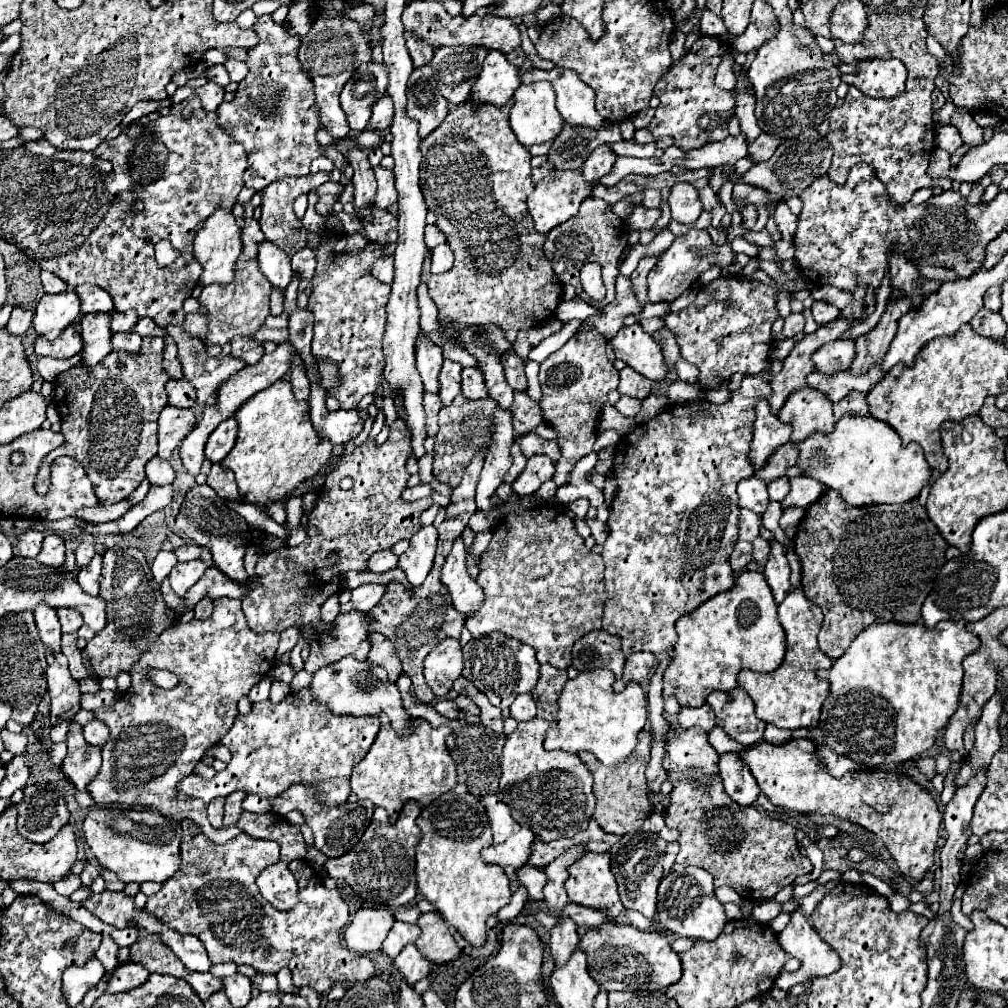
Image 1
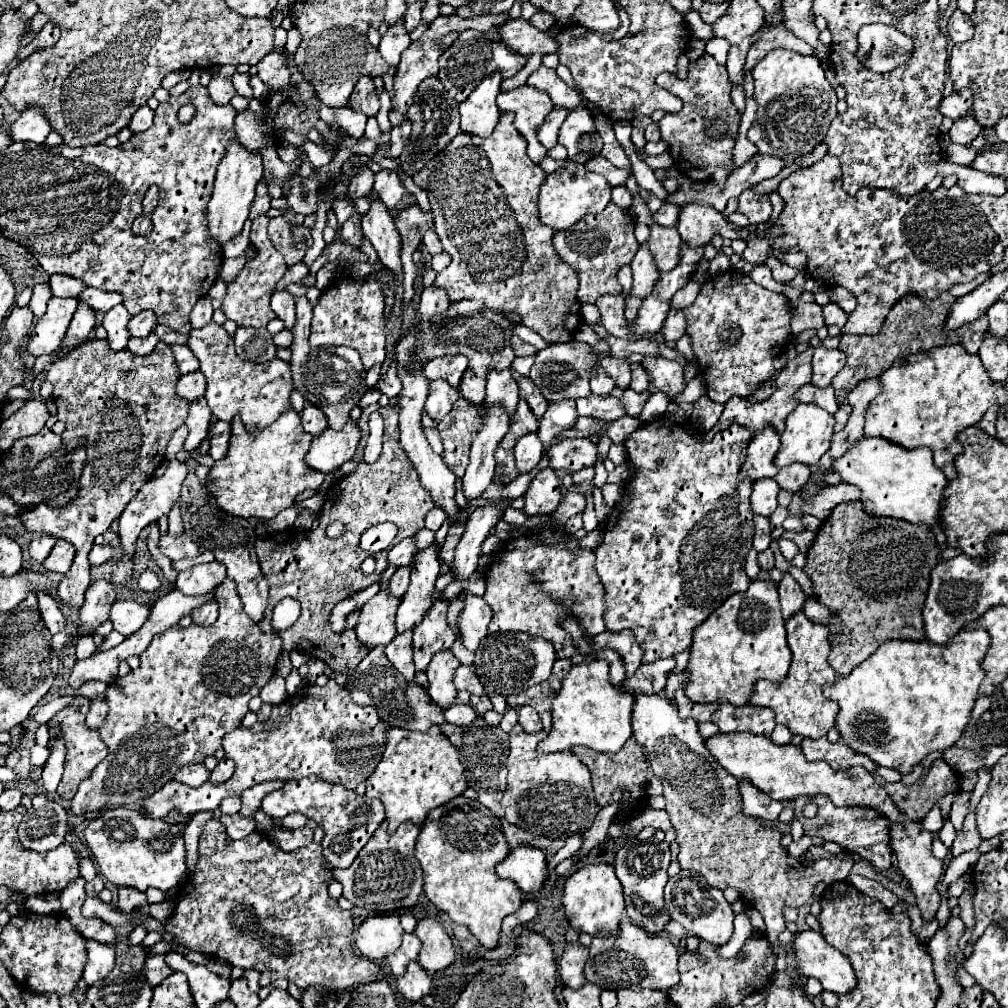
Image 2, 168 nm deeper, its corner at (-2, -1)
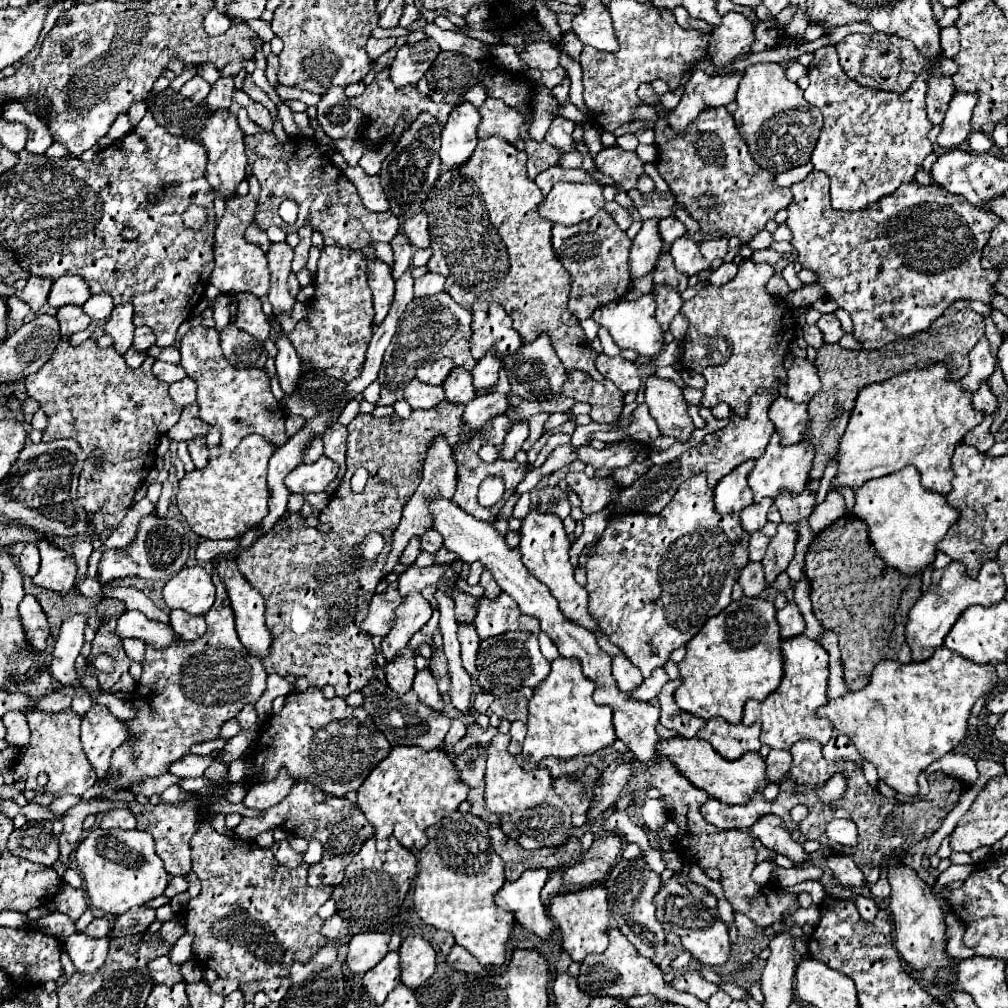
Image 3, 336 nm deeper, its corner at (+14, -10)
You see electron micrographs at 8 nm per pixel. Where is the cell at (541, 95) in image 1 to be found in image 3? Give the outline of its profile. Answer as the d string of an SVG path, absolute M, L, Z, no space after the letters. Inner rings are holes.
M488 97L480 107L482 123L478 129L478 137L498 135L504 141L512 143L516 149L524 149L524 141L520 137L520 127L524 125L524 113L516 107L508 107L502 99Z

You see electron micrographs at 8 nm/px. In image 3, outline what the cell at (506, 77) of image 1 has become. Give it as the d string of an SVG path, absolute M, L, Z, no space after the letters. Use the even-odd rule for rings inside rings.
M462 101L452 109L448 121L442 129L442 147L440 159L444 167L460 167L478 143L478 125L480 125L480 111L468 101Z

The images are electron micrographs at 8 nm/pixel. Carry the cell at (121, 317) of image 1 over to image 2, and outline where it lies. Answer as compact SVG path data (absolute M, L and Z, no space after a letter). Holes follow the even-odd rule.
M140 312L136 314L130 324L128 324L128 330L132 336L138 336L138 338L144 338L144 336L150 336L152 330L158 326L158 320L156 320L156 314L154 312Z

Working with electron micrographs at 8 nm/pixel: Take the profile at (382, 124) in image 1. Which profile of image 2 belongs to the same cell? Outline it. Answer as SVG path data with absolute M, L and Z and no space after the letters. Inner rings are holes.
M505 12L501 15L482 14L476 16L476 18L460 18L460 16L450 16L450 18L446 18L446 16L438 16L438 18L428 26L428 30L426 30L416 42L412 42L412 44L402 52L402 58L400 58L400 64L398 64L398 72L394 74L396 98L392 100L392 110L404 114L404 112L412 106L414 94L416 94L418 86L420 86L426 78L438 74L438 58L444 54L444 50L448 50L448 48L452 46L452 42L458 38L460 32L470 30L470 28L480 30L480 32L488 32L493 25L503 24L507 20L508 15L509 13Z

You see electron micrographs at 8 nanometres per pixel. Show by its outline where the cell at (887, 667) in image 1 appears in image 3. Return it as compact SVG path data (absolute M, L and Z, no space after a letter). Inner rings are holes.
M942 645L926 661L880 661L864 689L828 701L816 717L826 717L838 733L848 735L860 755L878 769L882 783L902 795L916 795L918 773L962 741L972 705L994 683L994 665L978 665Z

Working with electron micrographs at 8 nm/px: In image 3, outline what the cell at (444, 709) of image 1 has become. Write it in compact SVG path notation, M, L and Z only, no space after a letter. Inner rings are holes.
M452 719L444 743L446 743L446 745L454 745L454 743L458 743L458 741L464 737L464 733L466 733L466 725L464 725L460 719Z

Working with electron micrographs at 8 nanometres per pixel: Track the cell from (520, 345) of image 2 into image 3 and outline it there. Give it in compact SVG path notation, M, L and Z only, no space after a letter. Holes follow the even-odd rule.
M482 301L472 307L470 349L474 359L484 357L488 351L496 351L496 357L504 361L504 357L516 353L520 345L520 335L512 327L512 319L502 305L496 305L496 301Z

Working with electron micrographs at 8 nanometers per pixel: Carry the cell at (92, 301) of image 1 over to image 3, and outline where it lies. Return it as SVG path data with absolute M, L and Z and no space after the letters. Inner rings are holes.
M92 295L82 305L82 309L92 321L104 321L104 319L110 317L110 313L114 309L114 303L112 303L112 297L108 297L108 295Z

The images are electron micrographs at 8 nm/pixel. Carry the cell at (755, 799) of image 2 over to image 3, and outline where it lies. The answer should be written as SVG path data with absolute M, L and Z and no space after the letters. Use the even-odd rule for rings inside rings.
M762 815L752 827L750 833L764 845L774 849L776 853L782 853L786 857L790 857L794 863L802 865L808 863L806 859L806 851L802 849L800 843L796 843L790 833L782 827L782 819L776 815Z

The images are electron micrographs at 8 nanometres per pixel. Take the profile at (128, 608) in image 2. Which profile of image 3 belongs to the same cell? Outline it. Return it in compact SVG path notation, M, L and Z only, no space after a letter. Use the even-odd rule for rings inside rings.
M124 611L118 617L116 635L120 639L124 639L124 637L136 637L136 639L142 639L144 643L154 643L156 647L172 645L172 641L176 639L176 633L172 631L170 625L152 621L152 619L148 619L140 611Z

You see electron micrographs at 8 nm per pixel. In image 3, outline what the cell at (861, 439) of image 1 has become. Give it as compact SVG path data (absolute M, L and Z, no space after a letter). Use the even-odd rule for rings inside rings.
M906 465L892 475L864 481L854 489L854 499L852 513L868 525L868 535L878 555L904 573L920 573L930 565L936 555L936 543L944 539L958 519L958 511L946 503L944 495L934 493L920 483L920 473L912 465Z

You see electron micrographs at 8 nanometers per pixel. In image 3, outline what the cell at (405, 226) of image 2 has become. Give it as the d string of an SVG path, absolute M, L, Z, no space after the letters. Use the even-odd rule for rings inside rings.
M418 213L404 219L402 233L414 247L428 247L428 215Z

